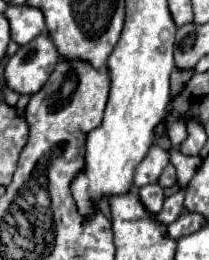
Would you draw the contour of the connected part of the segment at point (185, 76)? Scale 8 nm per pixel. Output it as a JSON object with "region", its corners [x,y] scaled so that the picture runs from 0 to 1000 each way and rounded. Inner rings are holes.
{"region":[[[847,262],[828,269],[828,285],[818,285],[818,369],[828,377],[876,354],[876,338],[914,292],[923,292],[923,269],[847,269]]]}

